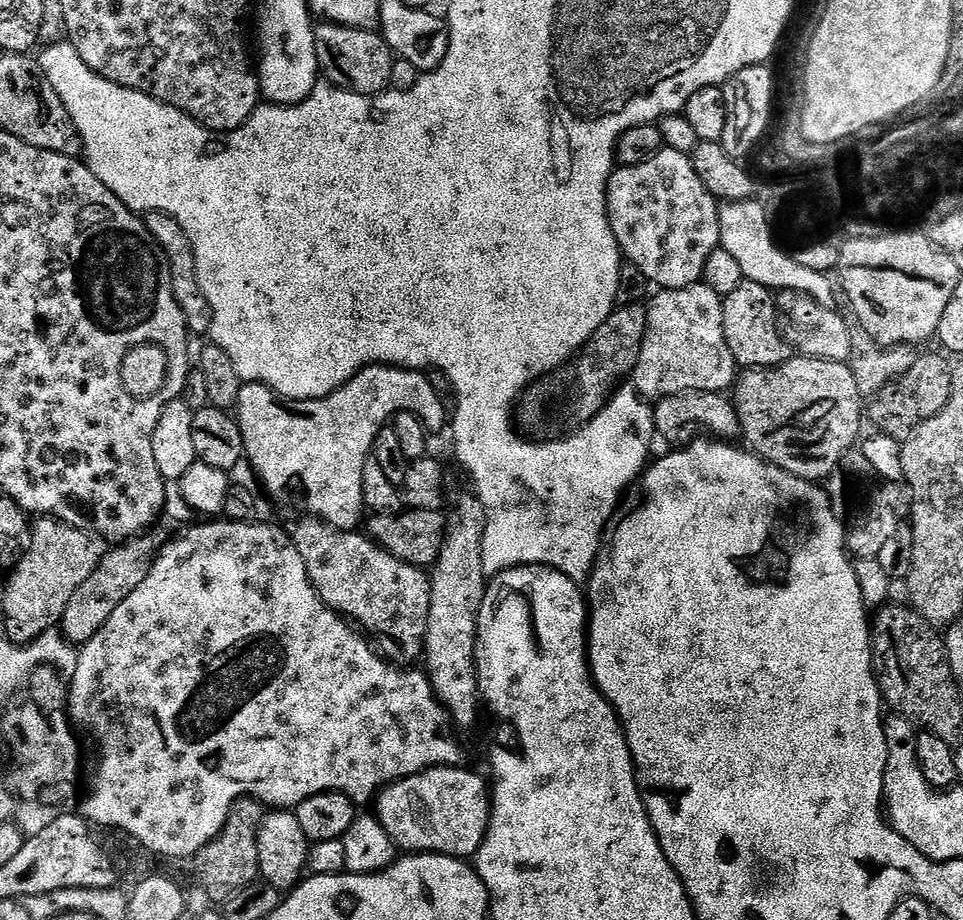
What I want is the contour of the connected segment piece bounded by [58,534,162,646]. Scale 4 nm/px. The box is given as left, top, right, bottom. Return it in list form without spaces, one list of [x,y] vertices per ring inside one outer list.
[[[153,534],[135,536],[132,540],[126,540],[123,544],[105,551],[104,557],[100,559],[100,565],[74,590],[74,598],[66,606],[66,614],[61,618],[58,625],[59,631],[63,632],[64,639],[73,646],[82,646],[106,626],[110,614],[138,590],[138,585],[150,574],[157,556],[160,555],[162,540]]]

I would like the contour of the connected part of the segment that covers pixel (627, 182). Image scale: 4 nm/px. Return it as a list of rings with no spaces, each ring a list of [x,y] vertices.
[[[670,147],[642,166],[613,171],[608,183],[608,217],[623,259],[638,266],[649,285],[660,290],[701,283],[706,258],[720,247],[720,204],[706,190],[691,159]]]

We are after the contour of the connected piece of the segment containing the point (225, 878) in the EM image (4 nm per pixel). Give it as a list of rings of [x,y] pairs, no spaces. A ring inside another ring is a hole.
[[[251,798],[239,800],[228,812],[223,830],[201,852],[196,853],[194,857],[196,876],[200,879],[201,886],[208,891],[210,899],[219,901],[220,892],[231,894],[240,888],[257,883],[260,876],[260,863],[256,831],[260,829],[265,815],[265,805],[260,801]]]

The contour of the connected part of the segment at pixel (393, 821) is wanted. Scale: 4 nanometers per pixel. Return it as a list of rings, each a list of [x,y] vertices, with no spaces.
[[[441,766],[428,768],[417,776],[408,776],[394,784],[387,785],[375,797],[374,815],[380,825],[390,834],[397,849],[408,854],[436,852],[440,856],[472,858],[480,851],[480,844],[488,832],[488,817],[492,814],[490,784],[476,772],[467,772],[464,766]]]

